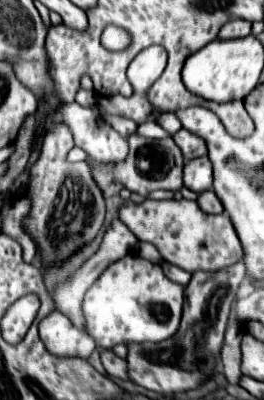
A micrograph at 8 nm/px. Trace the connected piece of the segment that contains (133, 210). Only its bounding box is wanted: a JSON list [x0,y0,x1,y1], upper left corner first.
[120,200,244,272]

